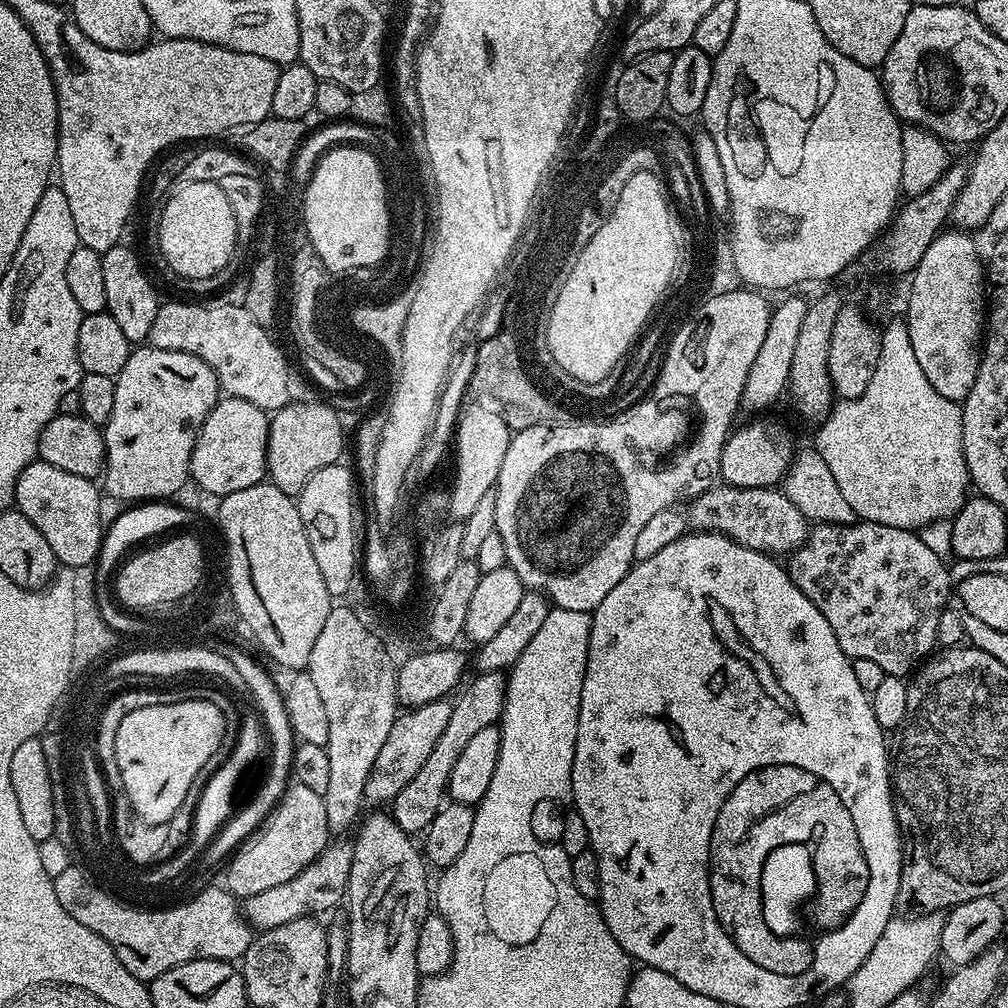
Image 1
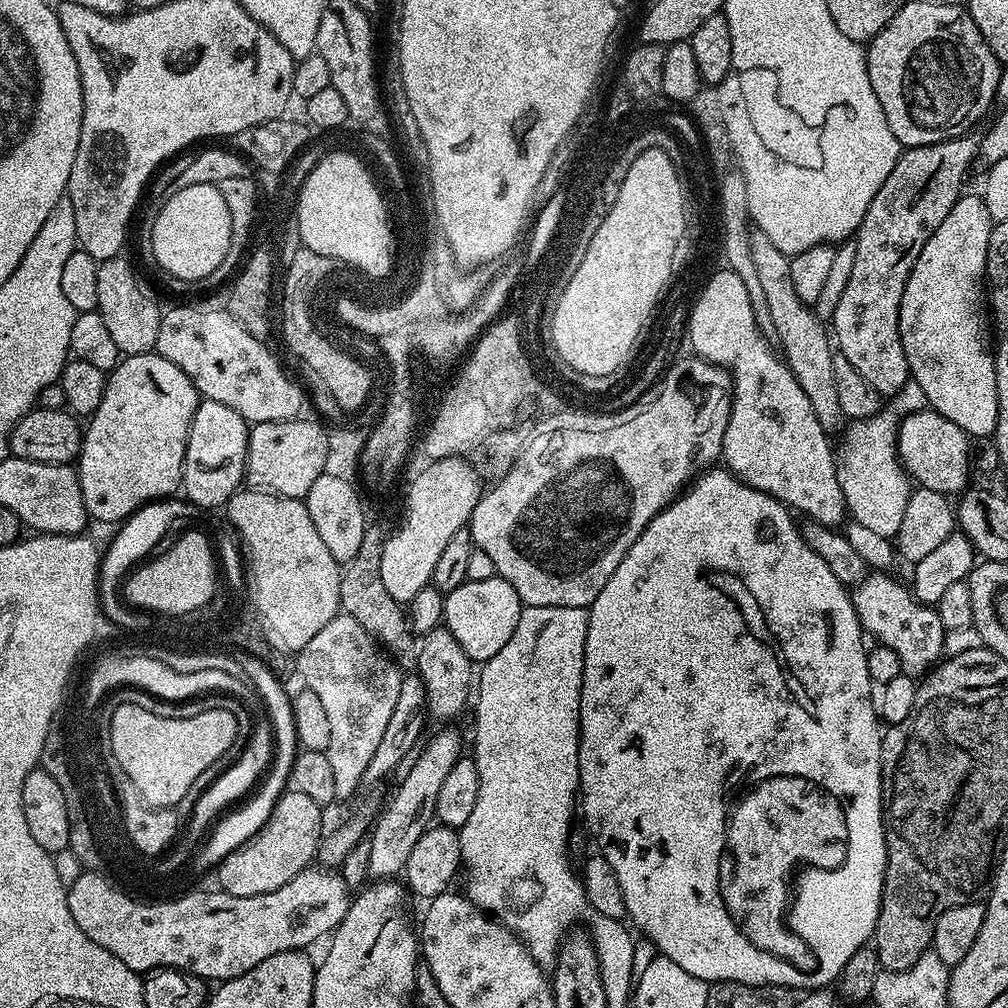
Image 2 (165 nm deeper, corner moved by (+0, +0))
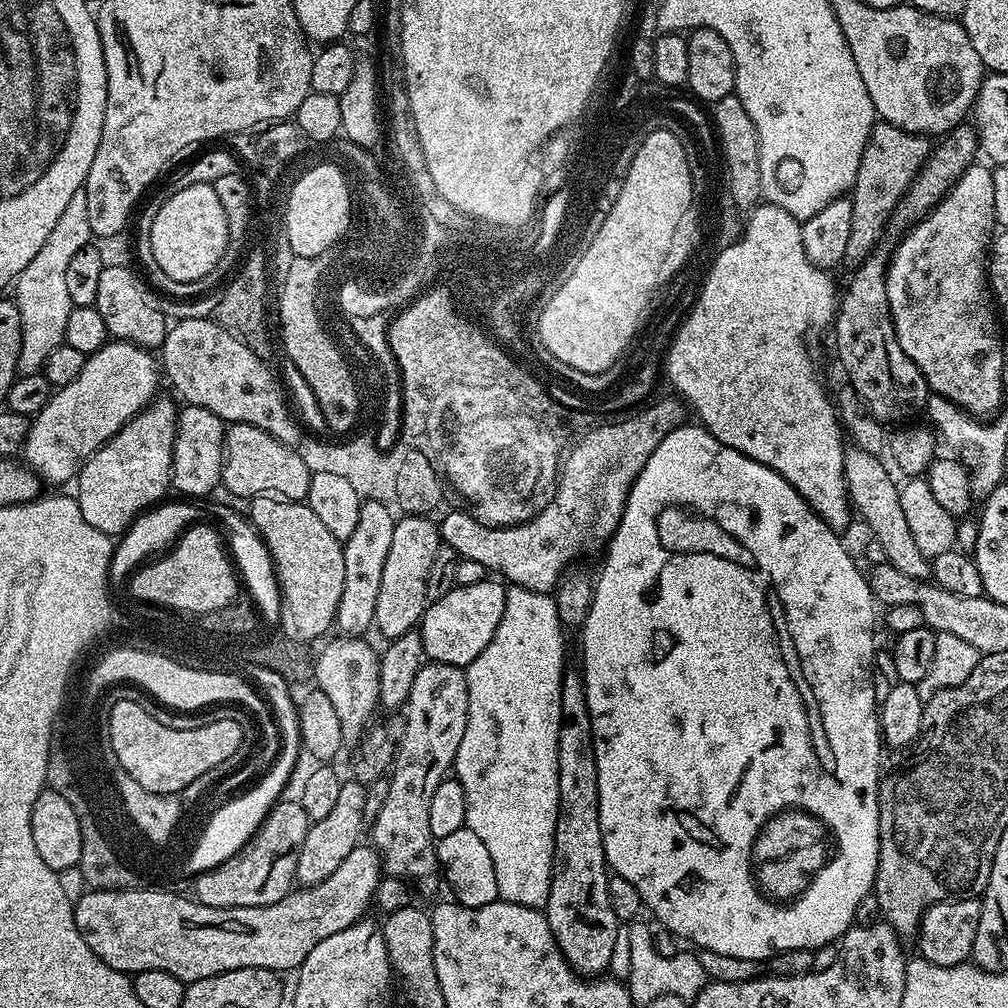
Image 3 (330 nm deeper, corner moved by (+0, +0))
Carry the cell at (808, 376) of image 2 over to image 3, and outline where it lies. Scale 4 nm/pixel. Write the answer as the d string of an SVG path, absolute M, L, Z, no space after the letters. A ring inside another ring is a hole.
M855 446L844 450L844 483L848 485L848 498L851 507L864 519L869 528L871 539L886 550L887 563L893 564L902 574L910 574L910 578L921 582L932 576L932 566L929 557L918 550L913 535L910 534L909 523L906 522L906 512L902 510L900 501L901 485L888 473L881 457L874 452L867 452Z

